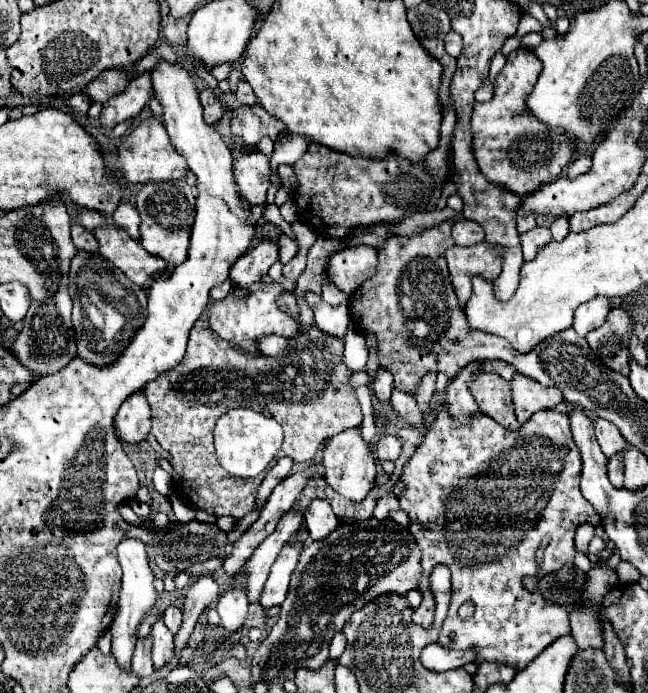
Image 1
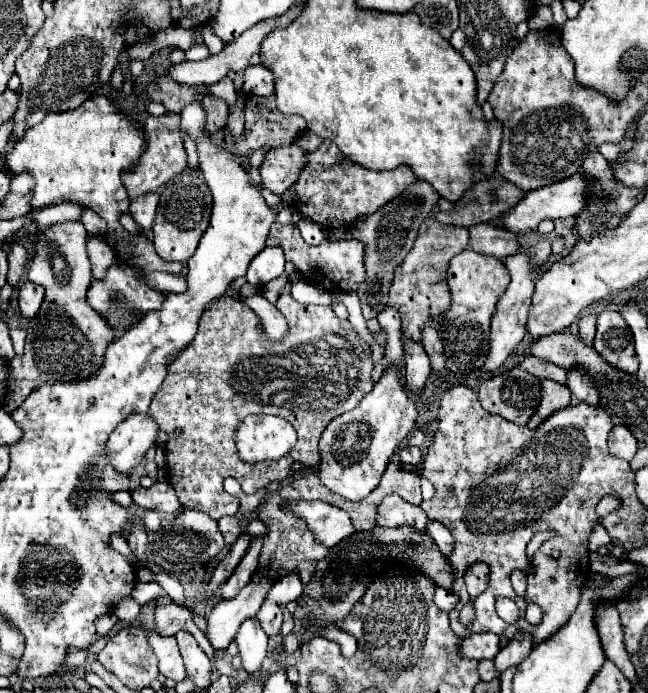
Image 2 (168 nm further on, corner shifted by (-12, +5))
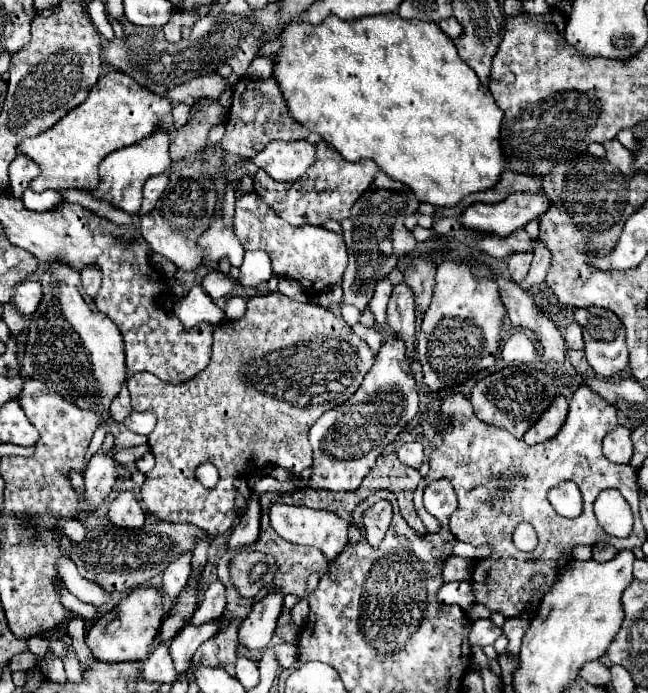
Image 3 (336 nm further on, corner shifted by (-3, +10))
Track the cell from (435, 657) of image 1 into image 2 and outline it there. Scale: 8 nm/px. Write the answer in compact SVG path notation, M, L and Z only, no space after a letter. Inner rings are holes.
M472 633L462 643L462 655L470 659L494 659L500 651L500 637L496 633Z

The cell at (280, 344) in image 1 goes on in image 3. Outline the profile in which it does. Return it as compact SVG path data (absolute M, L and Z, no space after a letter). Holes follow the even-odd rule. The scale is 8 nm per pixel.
M217 270L209 272L209 274L203 278L203 284L205 284L205 292L207 292L213 300L217 300L217 298L221 298L221 296L225 296L225 294L231 294L231 292L235 290L235 286L239 286L239 282L237 282L235 278L227 276L227 274L221 274L221 272L217 272Z

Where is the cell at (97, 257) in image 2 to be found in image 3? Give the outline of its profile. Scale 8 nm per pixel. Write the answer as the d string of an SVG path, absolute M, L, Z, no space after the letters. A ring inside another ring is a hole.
M89 264L81 270L81 280L83 280L83 288L85 292L95 298L99 288L101 288L101 270L95 264Z

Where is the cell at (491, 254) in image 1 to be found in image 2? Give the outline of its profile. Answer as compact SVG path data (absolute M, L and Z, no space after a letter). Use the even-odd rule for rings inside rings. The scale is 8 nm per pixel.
M466 249L450 261L448 269L448 289L450 289L450 309L444 313L444 357L446 369L454 375L468 375L474 369L482 369L488 357L488 331L490 319L496 311L496 303L510 283L506 265L496 257L486 257Z

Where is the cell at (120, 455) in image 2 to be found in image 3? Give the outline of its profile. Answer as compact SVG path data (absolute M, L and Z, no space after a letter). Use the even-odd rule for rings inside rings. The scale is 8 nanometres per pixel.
M99 450L93 454L93 458L87 464L87 470L83 472L85 478L85 506L83 510L97 510L101 502L107 498L107 494L113 490L113 484L119 476L119 464L113 456L109 456L105 450Z

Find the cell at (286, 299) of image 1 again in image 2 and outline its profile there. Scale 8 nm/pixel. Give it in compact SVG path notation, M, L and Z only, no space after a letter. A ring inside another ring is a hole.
M290 293L280 295L276 309L286 317L288 333L280 341L268 341L260 319L240 299L222 297L214 301L200 319L200 333L196 333L192 345L188 345L188 349L184 349L184 353L172 361L172 369L164 379L164 385L152 399L148 413L156 421L158 429L168 433L168 483L174 487L182 505L174 515L180 515L188 509L208 513L214 521L224 515L236 515L240 501L224 491L222 481L226 477L234 477L242 485L242 491L250 495L264 489L272 481L288 479L294 463L300 463L304 471L316 469L320 461L318 439L324 427L334 417L354 409L358 401L372 391L372 351L370 345L366 345L356 333L350 321L338 319L332 307L300 305L292 299ZM248 415L280 415L292 423L298 431L298 443L294 445L292 453L286 453L276 461L264 461L264 465L248 465L246 461L240 461L236 453L236 429Z

